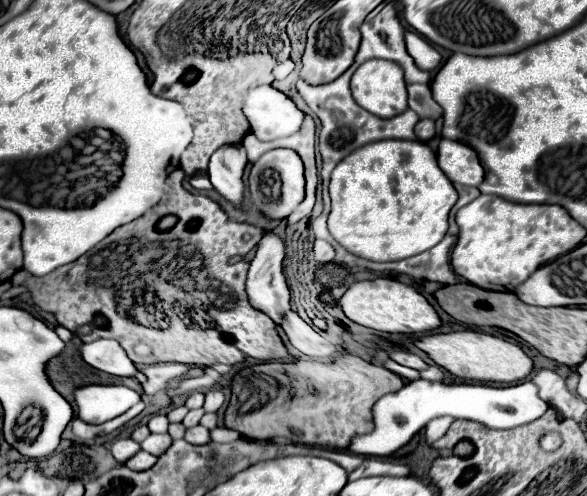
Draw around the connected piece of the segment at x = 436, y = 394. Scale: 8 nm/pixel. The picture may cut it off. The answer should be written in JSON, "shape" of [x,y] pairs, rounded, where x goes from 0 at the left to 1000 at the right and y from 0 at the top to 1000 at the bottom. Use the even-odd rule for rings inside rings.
{"shape":[[[705,766],[688,774],[678,790],[651,798],[637,815],[641,863],[634,875],[603,879],[593,907],[613,919],[668,919],[692,899],[702,879],[722,863],[743,839],[770,839],[818,851],[831,863],[879,863],[920,843],[934,815],[917,798],[917,782],[896,766],[872,778],[831,778],[831,774],[753,774],[733,766]]]}

